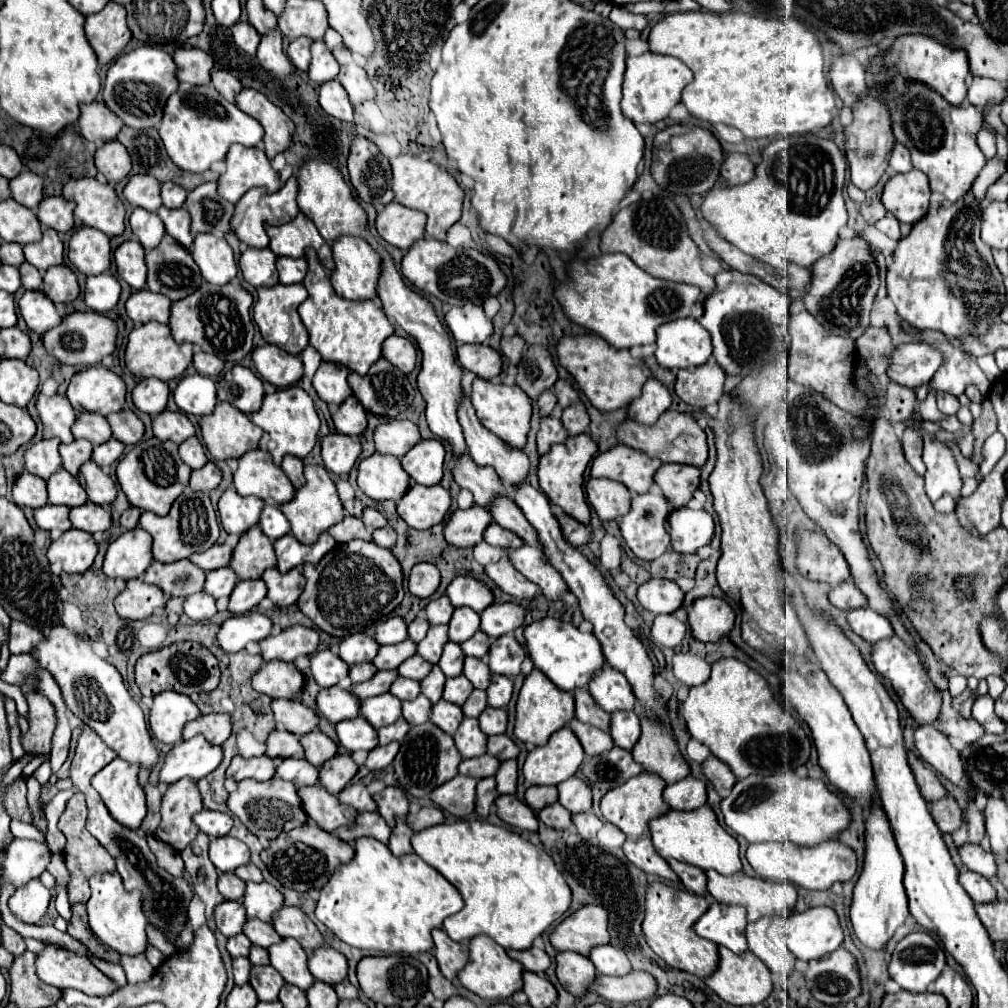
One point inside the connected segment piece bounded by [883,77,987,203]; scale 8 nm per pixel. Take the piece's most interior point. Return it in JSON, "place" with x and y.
{"place":[942,138]}

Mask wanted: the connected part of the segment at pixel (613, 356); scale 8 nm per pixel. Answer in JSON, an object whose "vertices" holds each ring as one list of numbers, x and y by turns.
{"vertices":[[595,335,563,337,557,345,557,357,599,411,615,411,629,405,637,395,641,395,645,381,651,379,651,371,643,359,635,359,629,349,617,349]]}

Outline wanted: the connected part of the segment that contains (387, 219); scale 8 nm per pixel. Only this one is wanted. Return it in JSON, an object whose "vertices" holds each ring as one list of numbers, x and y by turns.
{"vertices":[[393,201,377,215,375,227,389,245,407,251,415,241,425,237,425,213]]}

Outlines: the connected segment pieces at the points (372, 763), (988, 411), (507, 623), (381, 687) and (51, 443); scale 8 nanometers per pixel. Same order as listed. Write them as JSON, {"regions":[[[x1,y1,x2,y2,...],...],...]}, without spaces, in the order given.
{"regions":[[[389,743,385,747,375,747,373,751,369,751,369,757,365,761,365,767,369,767,371,771,379,771,379,769,385,769,397,755,399,751,399,743]],[[985,397,985,401,983,401,983,413,973,423,973,435,975,435,973,461,975,463,981,463,981,459,983,459,983,443,985,443,985,437,989,437,991,433,995,433,995,421,997,421,997,415,993,411,993,405,991,405,989,397]],[[493,603,481,613,481,631,497,639,521,627,523,621,525,621,525,609,519,603,501,603,501,605]],[[397,669,393,671,377,671,373,679,365,681,365,683,357,683,351,691,363,701,367,697,373,697,373,695,381,695,381,693,387,693,391,683,397,679]],[[43,439,25,451,25,469,41,479,49,479,61,469,61,455,57,451,59,439]]]}

